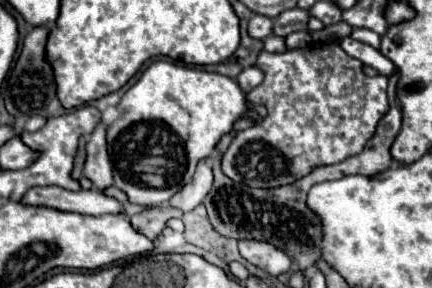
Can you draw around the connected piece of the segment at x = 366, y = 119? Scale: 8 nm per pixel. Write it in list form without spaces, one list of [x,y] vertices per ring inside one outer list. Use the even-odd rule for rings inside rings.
[[[336,42],[310,44],[296,50],[286,50],[282,54],[270,54],[262,50],[258,54],[256,66],[264,72],[264,82],[256,86],[252,92],[248,92],[246,98],[252,104],[264,104],[268,108],[268,116],[258,126],[238,132],[232,138],[228,150],[224,152],[222,172],[234,182],[244,182],[246,186],[252,188],[278,188],[284,184],[292,184],[294,180],[310,174],[318,166],[338,164],[348,156],[362,152],[364,144],[374,136],[380,118],[388,112],[388,98],[386,98],[388,78],[382,74],[366,76],[362,70],[364,64],[350,58]],[[334,74],[348,74],[348,78],[352,80],[350,94],[332,96],[326,90],[326,84]]]

